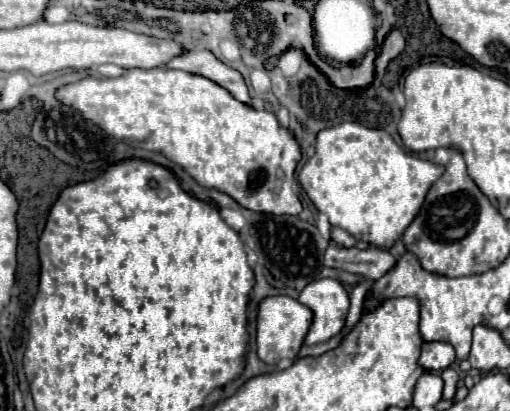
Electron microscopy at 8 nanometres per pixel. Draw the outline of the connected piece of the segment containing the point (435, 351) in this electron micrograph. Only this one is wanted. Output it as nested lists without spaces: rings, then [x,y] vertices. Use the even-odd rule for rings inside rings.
[[[426,342],[422,344],[422,354],[418,358],[418,364],[424,370],[444,370],[454,362],[454,348],[446,342]]]

